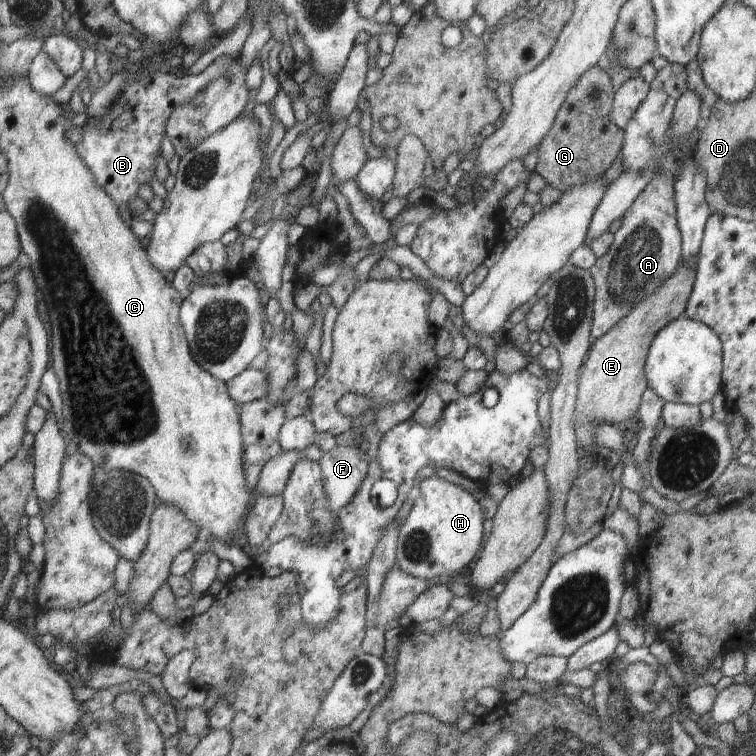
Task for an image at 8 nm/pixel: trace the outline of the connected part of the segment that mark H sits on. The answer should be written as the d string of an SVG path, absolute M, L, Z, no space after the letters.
M431 475L420 483L420 490L404 520L397 538L397 567L410 576L428 580L458 575L482 550L488 523L482 508L468 490Z

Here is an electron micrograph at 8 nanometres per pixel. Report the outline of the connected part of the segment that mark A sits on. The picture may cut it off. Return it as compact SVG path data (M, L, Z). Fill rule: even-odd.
M657 174L644 192L634 200L622 216L622 224L613 234L606 256L595 259L590 274L595 286L591 340L604 336L616 326L634 304L650 296L664 280L668 280L681 262L681 234L678 228L674 181L670 174Z

